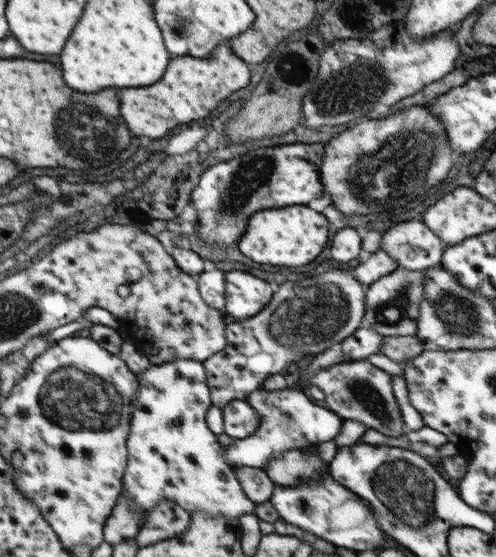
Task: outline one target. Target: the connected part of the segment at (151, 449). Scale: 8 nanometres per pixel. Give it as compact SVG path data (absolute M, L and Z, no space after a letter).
M175 359L171 362L148 366L143 372L136 373L136 379L139 383L139 390L135 401L130 431L126 440L128 461L122 478L122 494L127 495L130 501L136 506L136 509L140 510L144 522L148 519L148 514L153 506L163 499L174 500L180 507L183 507L189 512L189 514L193 511L205 511L212 517L231 517L236 519L244 514L255 514L254 510L256 504L252 500L249 500L247 495L243 492L242 486L237 480L236 472L227 465L224 455L224 446L217 441L217 434L211 432L206 423L206 414L209 407L212 405L212 400L210 399L210 390L207 384L204 364L198 360Z

